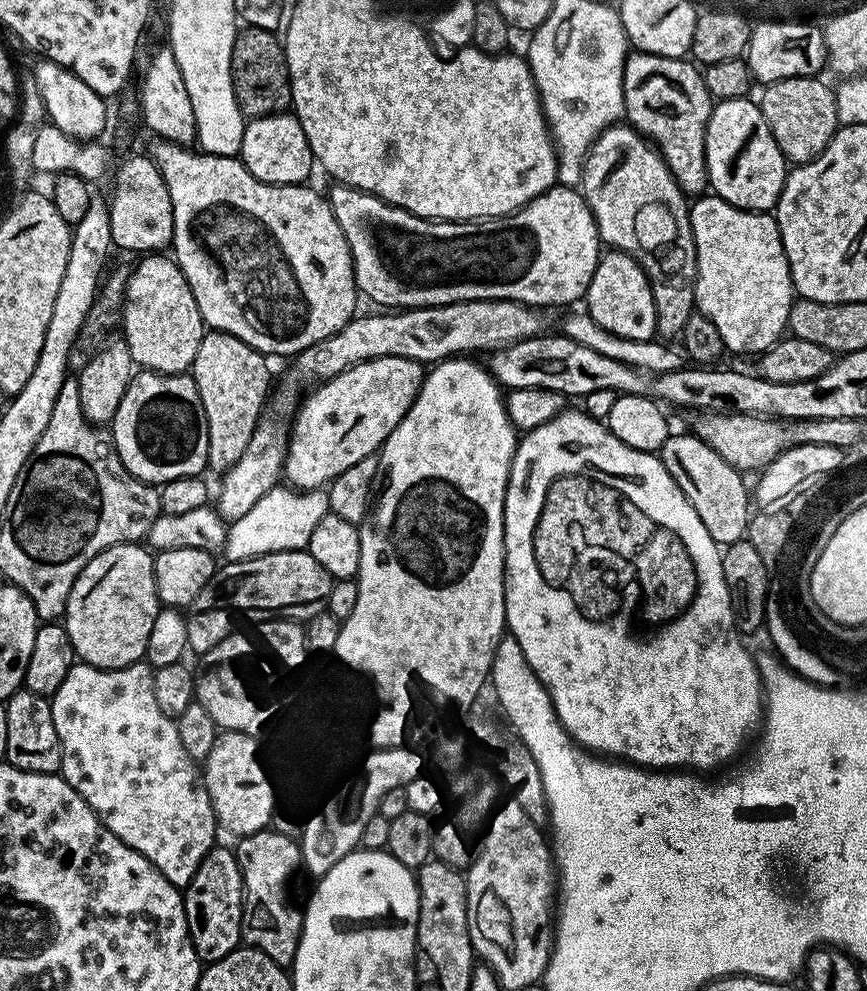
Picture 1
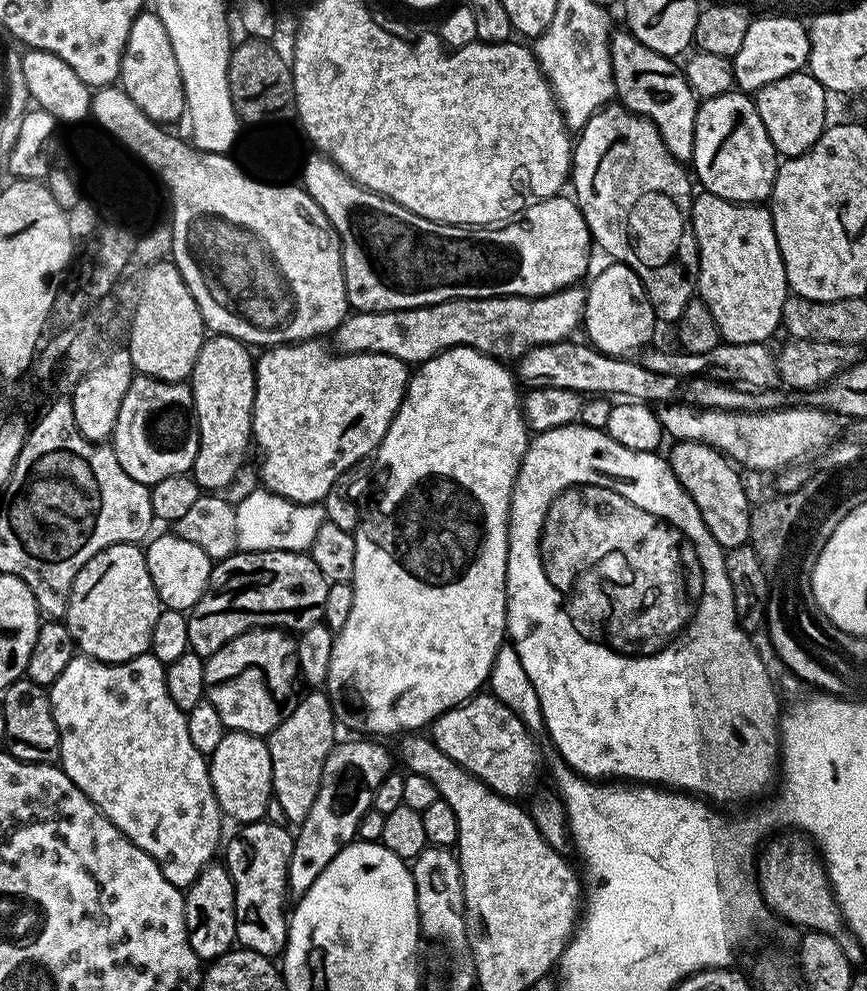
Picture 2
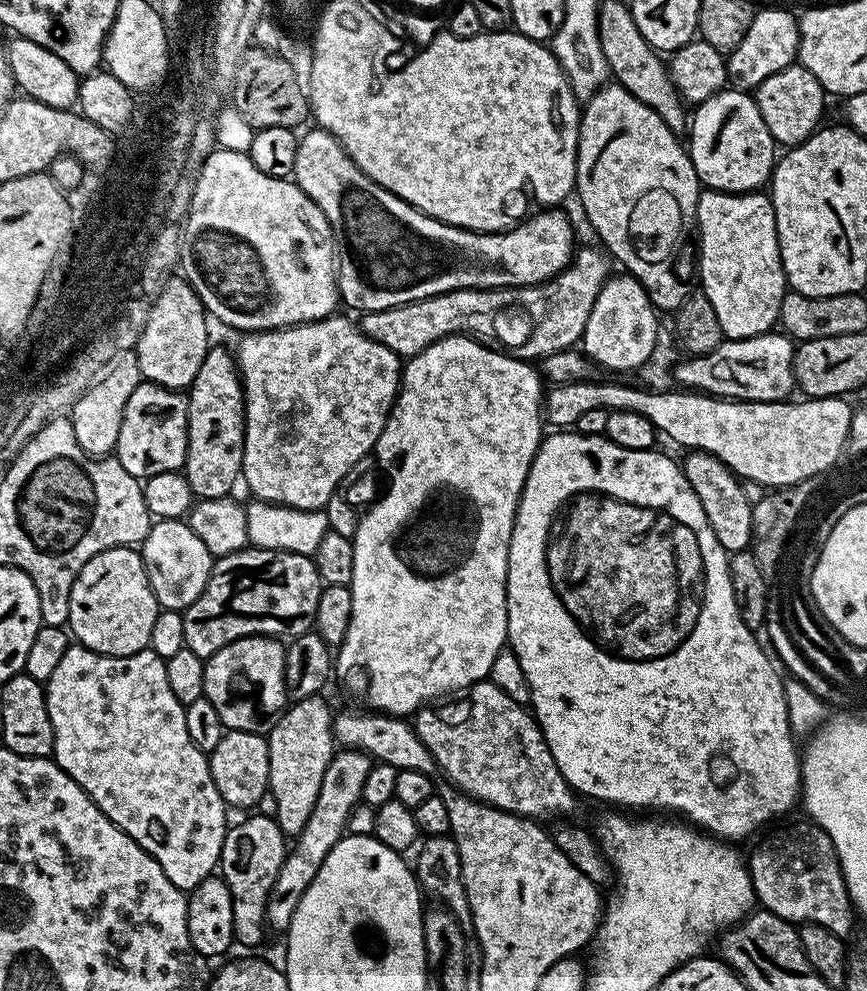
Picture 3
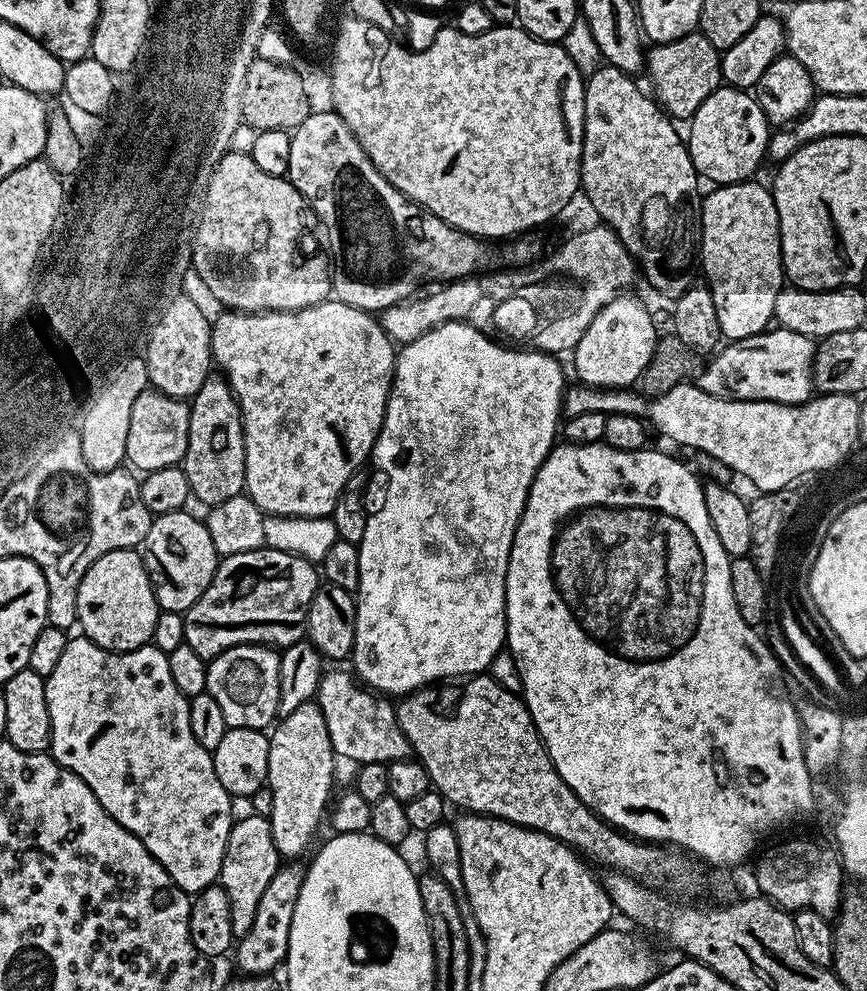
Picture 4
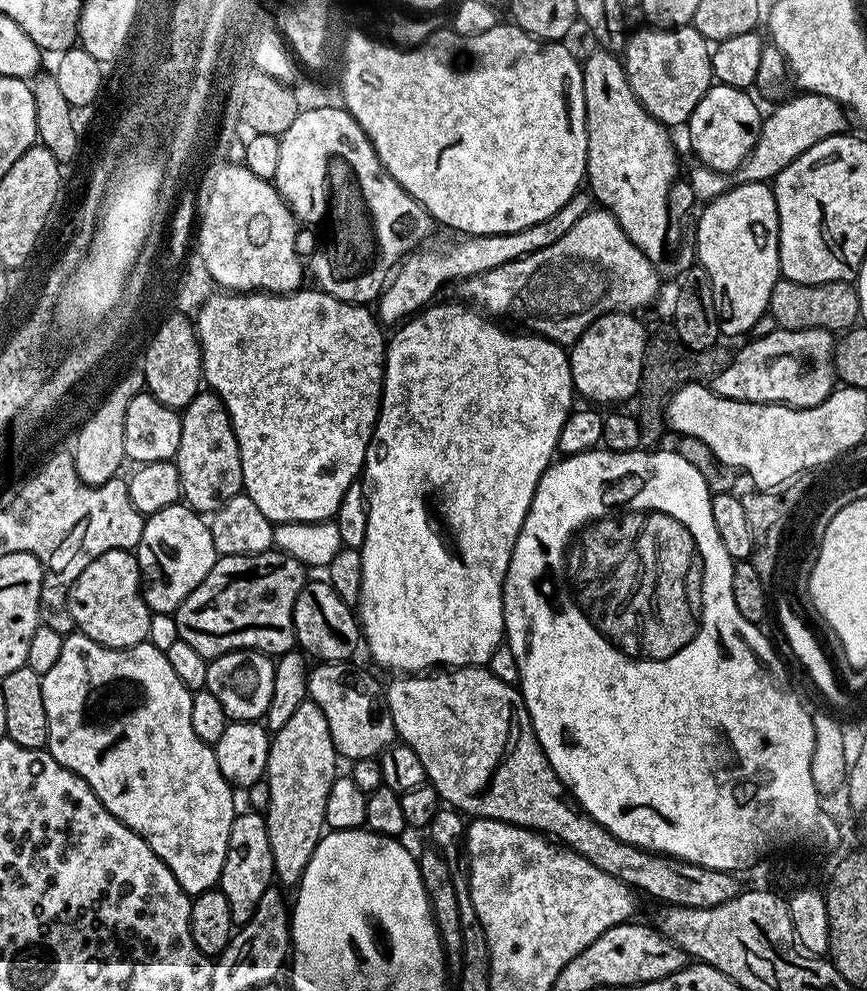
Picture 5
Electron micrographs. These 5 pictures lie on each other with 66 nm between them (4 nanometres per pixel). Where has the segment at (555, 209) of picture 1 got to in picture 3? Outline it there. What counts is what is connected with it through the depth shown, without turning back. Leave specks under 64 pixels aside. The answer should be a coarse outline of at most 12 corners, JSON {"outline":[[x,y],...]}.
{"outline":[[319,126],[294,182],[326,214],[357,313],[531,288],[574,255],[537,211],[502,232],[435,220]]}

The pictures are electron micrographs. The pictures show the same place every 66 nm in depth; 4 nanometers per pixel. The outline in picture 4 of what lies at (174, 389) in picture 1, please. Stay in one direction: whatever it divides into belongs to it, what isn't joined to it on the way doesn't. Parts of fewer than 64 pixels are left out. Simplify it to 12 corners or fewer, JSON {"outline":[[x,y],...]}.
{"outline":[[155,390],[134,402],[126,460],[137,473],[175,468],[188,410]]}

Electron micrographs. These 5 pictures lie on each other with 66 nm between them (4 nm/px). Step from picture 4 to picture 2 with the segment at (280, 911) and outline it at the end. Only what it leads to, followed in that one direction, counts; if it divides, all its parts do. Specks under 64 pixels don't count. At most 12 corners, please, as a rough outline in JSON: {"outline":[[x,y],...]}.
{"outline":[[341,739],[294,836],[288,891],[304,895],[357,839],[394,756]]}

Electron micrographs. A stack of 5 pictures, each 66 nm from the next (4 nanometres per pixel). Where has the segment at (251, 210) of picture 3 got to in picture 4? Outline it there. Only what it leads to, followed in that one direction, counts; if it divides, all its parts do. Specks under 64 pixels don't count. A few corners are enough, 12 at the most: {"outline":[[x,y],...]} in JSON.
{"outline":[[247,151],[217,162],[191,271],[224,310],[332,291],[310,209]]}

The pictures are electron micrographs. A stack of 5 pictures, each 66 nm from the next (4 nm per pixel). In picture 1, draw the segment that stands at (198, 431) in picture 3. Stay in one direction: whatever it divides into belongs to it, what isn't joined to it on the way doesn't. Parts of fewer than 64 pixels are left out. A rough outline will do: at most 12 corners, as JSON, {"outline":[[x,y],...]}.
{"outline":[[205,331],[190,375],[208,468],[246,454],[268,400],[265,353]]}

